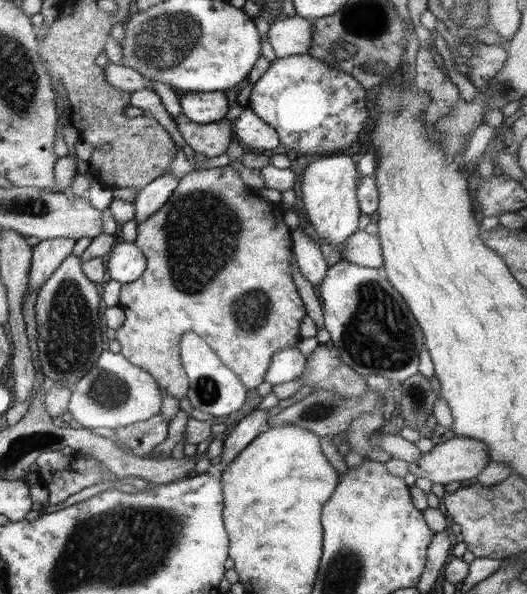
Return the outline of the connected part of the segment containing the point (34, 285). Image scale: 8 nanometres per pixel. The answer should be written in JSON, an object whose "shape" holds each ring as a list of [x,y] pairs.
{"shape":[[[55,238],[40,241],[32,248],[32,265],[29,271],[28,289],[26,294],[23,295],[24,301],[27,294],[40,289],[45,284],[45,281],[55,272],[55,269],[65,260],[65,257],[72,253],[75,243],[76,240],[71,238]]]}

